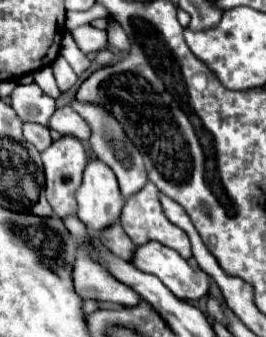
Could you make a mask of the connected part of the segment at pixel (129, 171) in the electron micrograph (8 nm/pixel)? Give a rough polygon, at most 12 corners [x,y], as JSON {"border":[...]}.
{"border":[[71,107],[91,125],[91,149],[115,171],[123,199],[143,189],[143,157],[109,113]]}

